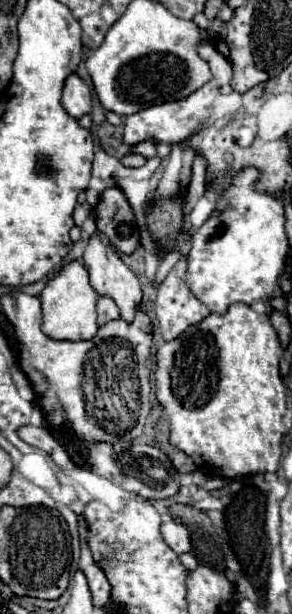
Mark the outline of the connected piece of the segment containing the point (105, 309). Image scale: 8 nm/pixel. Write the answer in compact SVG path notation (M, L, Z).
M100 295L98 297L98 323L106 323L106 321L112 321L112 319L118 319L120 317L120 311L118 311L118 305L106 297L106 295Z

